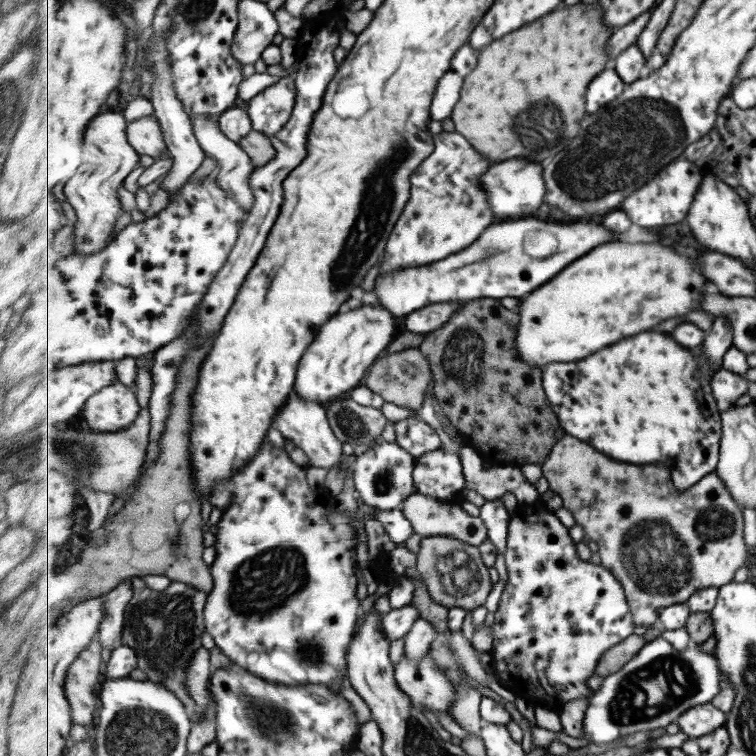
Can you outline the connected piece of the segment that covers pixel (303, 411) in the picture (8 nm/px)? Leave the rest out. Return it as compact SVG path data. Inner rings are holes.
M297 392L288 396L286 405L283 405L275 416L275 426L286 439L292 440L299 448L302 448L310 458L310 465L319 468L340 467L341 440L337 438L328 418L328 410L321 404L304 399Z

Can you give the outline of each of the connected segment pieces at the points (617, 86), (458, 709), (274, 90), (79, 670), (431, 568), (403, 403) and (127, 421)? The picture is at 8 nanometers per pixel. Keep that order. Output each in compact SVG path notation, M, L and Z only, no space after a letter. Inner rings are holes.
M612 66L601 72L601 76L597 76L597 80L593 80L593 84L589 86L588 114L599 112L604 106L619 98L626 88L626 82Z
M461 681L457 687L457 696L455 696L452 708L452 718L463 729L471 735L478 735L485 723L480 713L480 704L483 696L477 689L473 689L467 681Z
M287 74L247 103L253 128L267 137L284 131L284 126L292 119L296 98L295 74Z
M96 635L93 644L72 664L65 679L65 696L72 704L72 721L80 730L84 726L91 725L95 712L99 708L99 700L95 696L99 676L101 676L101 664L103 664L103 645L100 635Z
M445 535L422 537L419 545L417 570L435 602L449 608L462 608L465 612L485 604L493 582L488 577L488 566L482 560L480 547Z
M412 347L396 353L387 354L370 368L365 385L380 394L386 402L417 411L424 406L430 394L433 380L432 364L420 347Z
M117 382L94 394L85 403L81 417L95 431L117 432L136 423L141 408L136 391Z

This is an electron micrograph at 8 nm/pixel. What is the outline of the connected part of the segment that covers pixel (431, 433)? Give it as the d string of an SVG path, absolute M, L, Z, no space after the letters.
M410 416L395 423L396 441L415 458L422 457L427 452L446 449L437 434L436 428L421 420Z

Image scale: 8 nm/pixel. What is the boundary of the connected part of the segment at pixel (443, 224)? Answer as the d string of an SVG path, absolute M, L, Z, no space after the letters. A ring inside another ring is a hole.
M459 132L437 134L437 152L433 152L433 156L417 168L417 176L413 176L411 202L393 230L383 256L385 264L381 264L378 276L403 268L429 266L472 246L496 216L481 186L481 178L489 166L489 158L479 154Z

